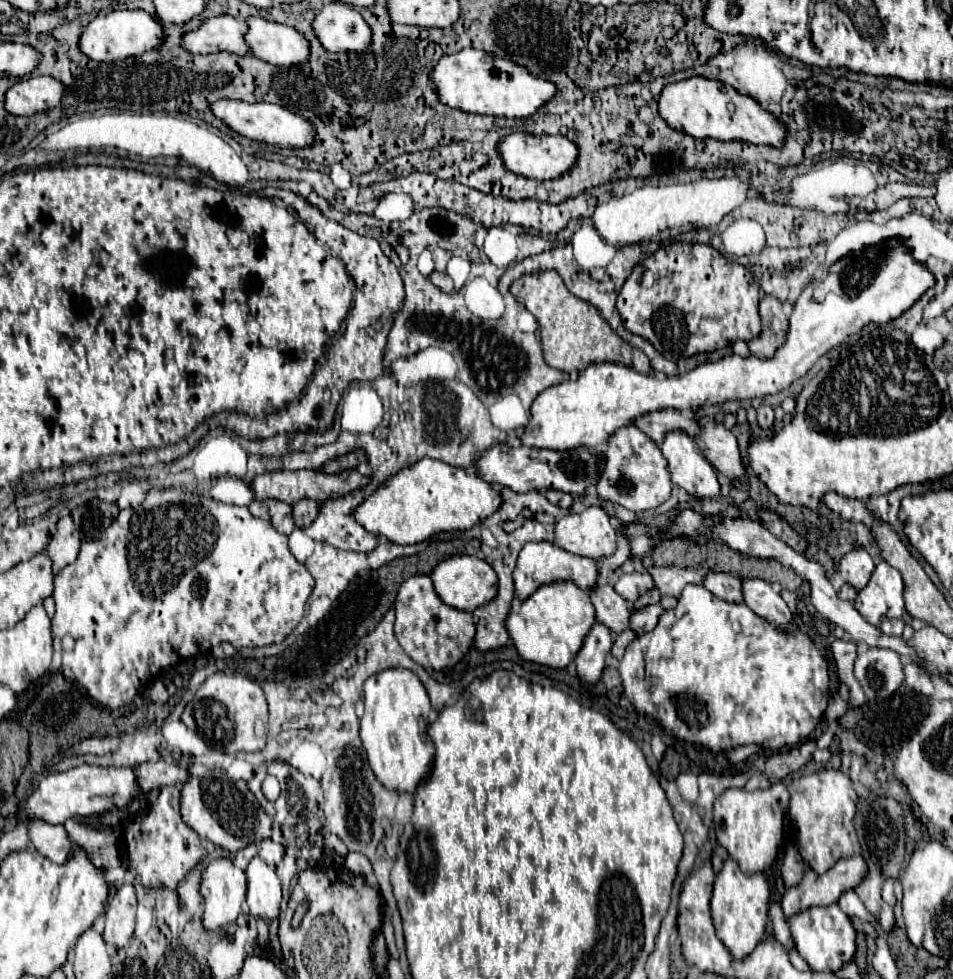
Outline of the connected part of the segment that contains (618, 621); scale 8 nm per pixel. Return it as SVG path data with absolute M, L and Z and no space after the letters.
M598 584L590 590L590 600L596 608L596 620L606 624L614 634L628 628L628 602L616 594L610 584Z

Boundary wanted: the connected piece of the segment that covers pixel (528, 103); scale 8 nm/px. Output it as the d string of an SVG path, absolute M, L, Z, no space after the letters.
M466 48L456 54L440 58L440 62L436 62L436 66L432 68L430 78L440 102L444 102L450 108L458 108L462 112L474 112L486 116L526 118L554 96L552 82L532 76L526 68L514 62L494 58L474 48Z

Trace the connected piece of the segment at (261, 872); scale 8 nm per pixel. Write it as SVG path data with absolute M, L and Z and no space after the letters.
M252 858L246 868L248 894L246 904L254 918L274 920L280 914L282 884L276 870L260 858Z

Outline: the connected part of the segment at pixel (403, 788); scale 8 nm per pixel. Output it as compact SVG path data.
M388 668L364 682L364 716L360 738L372 772L388 790L414 794L434 766L434 744L428 738L430 698L418 676L404 668Z

